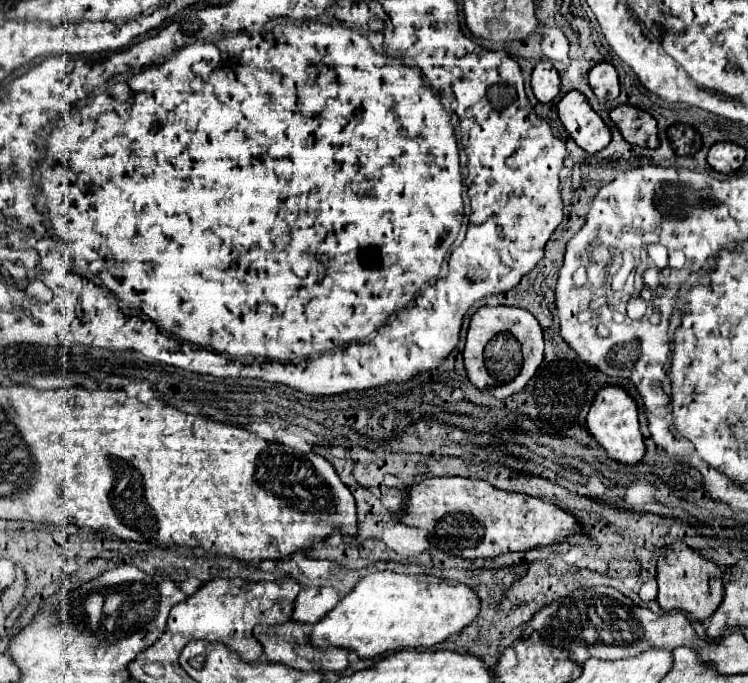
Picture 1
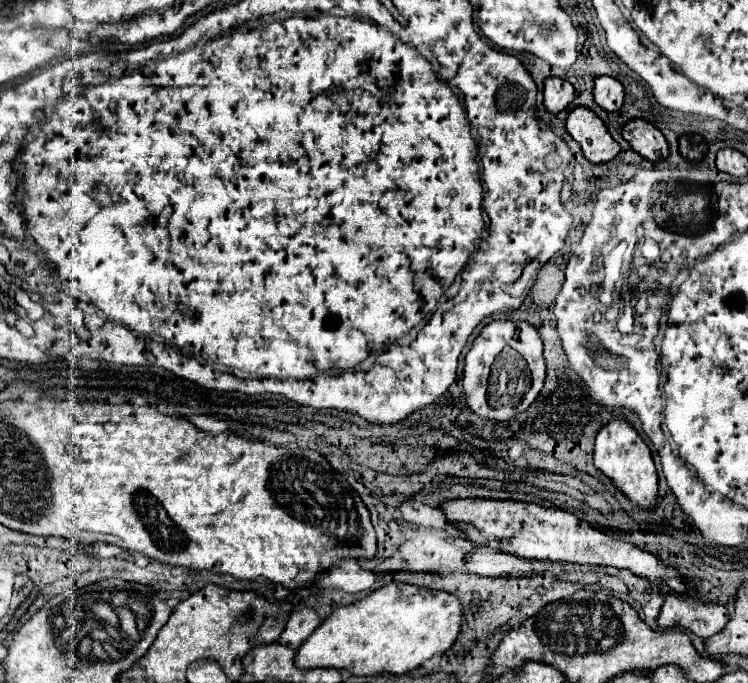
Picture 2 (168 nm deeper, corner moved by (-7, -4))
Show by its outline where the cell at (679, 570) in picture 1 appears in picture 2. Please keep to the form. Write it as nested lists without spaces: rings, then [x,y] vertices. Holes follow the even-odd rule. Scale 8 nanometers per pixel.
[[[665,594],[663,608],[659,612],[661,630],[683,630],[693,632],[701,638],[709,638],[725,628],[729,620],[729,610],[725,604],[703,602],[693,594]]]

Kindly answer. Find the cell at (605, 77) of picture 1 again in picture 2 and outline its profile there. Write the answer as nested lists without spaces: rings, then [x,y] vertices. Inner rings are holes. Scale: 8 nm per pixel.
[[[597,76],[593,94],[595,102],[607,112],[619,110],[623,106],[623,84],[611,76]]]

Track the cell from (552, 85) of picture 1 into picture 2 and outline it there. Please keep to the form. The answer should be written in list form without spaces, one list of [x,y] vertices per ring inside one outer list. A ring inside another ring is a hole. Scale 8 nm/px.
[[[547,78],[545,86],[543,86],[543,104],[549,112],[557,114],[561,110],[565,110],[575,98],[575,88],[563,80],[563,78]]]

